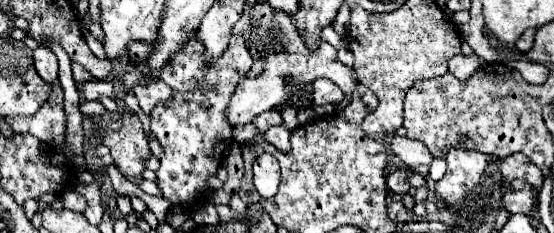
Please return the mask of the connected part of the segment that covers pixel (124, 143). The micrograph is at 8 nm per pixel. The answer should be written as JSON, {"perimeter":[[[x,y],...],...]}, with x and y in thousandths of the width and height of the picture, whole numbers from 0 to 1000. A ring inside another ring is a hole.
{"perimeter":[[[224,485],[220,502],[224,502],[224,545],[213,571],[184,588],[182,609],[199,639],[199,665],[213,734],[235,785],[253,794],[260,768],[256,734],[264,725],[264,691],[274,665],[267,622],[267,571],[256,554],[256,528],[245,502],[245,485]]]}

